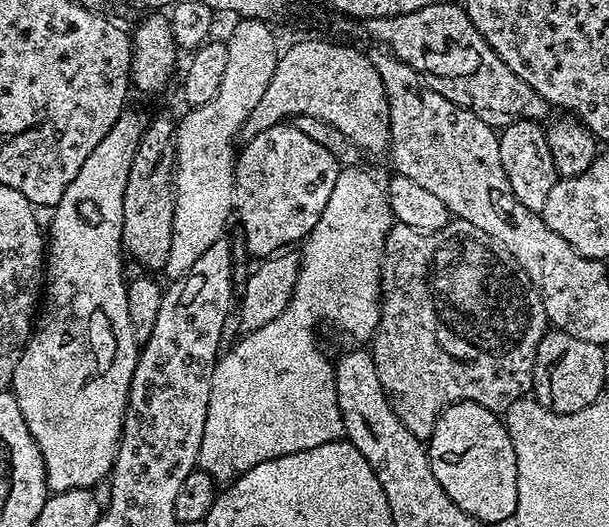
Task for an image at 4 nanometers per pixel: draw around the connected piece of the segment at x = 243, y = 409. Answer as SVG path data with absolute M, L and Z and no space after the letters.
M358 165L340 169L337 176L337 184L333 184L333 192L329 195L329 204L325 204L325 212L321 212L321 220L311 229L301 246L299 260L299 275L297 276L297 288L293 288L293 296L289 300L289 308L273 320L273 324L265 324L265 328L244 333L243 339L234 343L239 349L239 370L223 370L223 394L209 392L209 398L215 398L215 408L223 410L239 410L239 466L257 468L257 464L265 464L265 460L277 460L277 456L289 456L297 452L305 452L305 448L317 448L317 444L329 444L338 442L344 437L343 417L341 408L337 404L337 388L335 387L335 367L332 359L326 358L319 351L319 342L315 339L315 325L328 318L335 326L340 326L347 334L355 338L370 339L379 327L379 307L381 305L381 267L383 264L383 245L387 239L387 233L393 225L391 206L387 203L387 192L382 185L375 186L375 178L367 170L359 170Z

